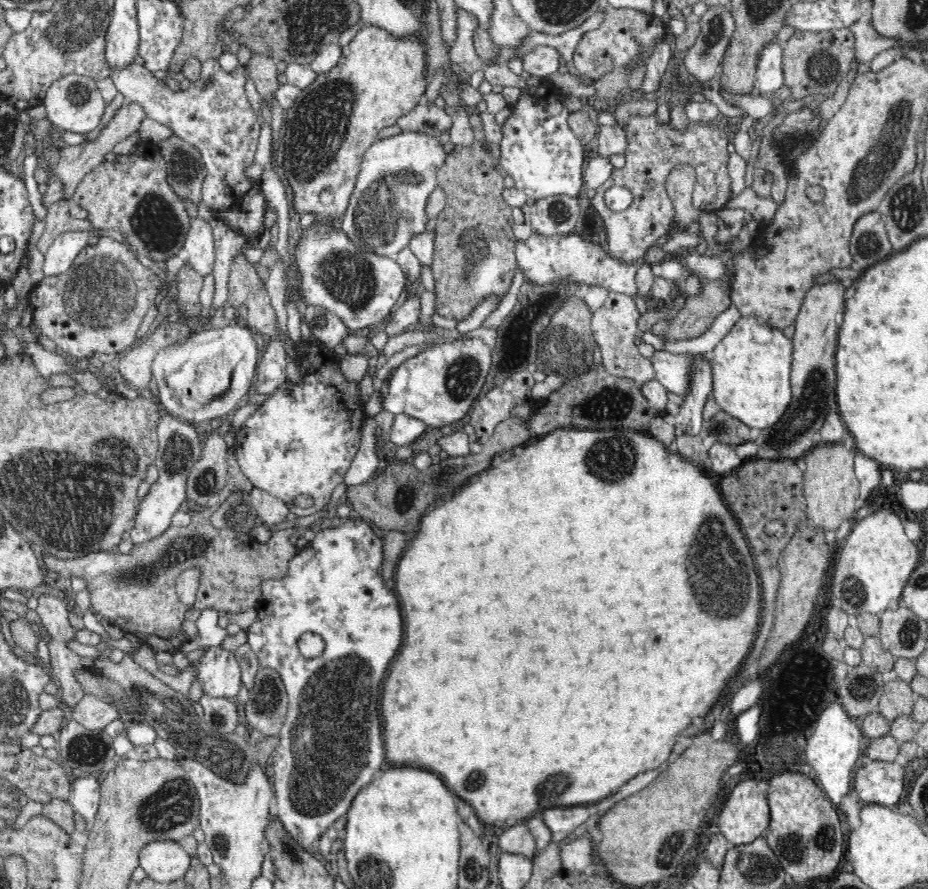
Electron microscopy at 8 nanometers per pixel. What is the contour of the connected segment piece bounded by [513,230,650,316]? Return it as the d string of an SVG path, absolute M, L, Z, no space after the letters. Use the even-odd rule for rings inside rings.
M575 230L564 231L563 234L556 236L542 236L536 231L528 235L525 239L516 239L513 243L515 264L519 272L526 274L528 282L536 282L538 288L546 285L552 285L550 282L556 282L564 276L570 276L576 282L583 282L596 286L603 286L608 291L621 292L631 296L636 301L636 311L642 316L646 313L645 300L642 297L636 297L641 292L636 288L636 272L638 268L647 262L647 254L642 255L637 263L626 263L616 259L608 254L596 243L590 235L580 234Z

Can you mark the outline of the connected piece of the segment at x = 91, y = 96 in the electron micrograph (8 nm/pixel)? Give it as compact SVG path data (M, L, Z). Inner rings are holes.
M78 74L62 76L51 84L46 90L42 103L46 109L47 118L51 120L52 124L62 130L76 132L76 134L87 134L96 130L106 112L106 105L96 87L96 81Z

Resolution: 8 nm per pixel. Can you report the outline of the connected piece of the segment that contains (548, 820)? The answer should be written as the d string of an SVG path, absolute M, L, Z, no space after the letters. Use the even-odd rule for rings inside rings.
M578 805L570 807L550 808L542 810L544 823L550 828L552 843L562 841L572 832L580 830L581 825L590 818L590 812L586 808L578 808Z

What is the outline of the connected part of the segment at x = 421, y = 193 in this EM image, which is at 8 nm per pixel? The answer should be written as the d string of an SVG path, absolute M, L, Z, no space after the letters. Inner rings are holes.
M402 131L375 141L364 153L346 214L342 216L345 234L391 259L404 250L412 234L426 232L426 200L437 187L434 174L444 164L446 155L439 138L426 131Z

